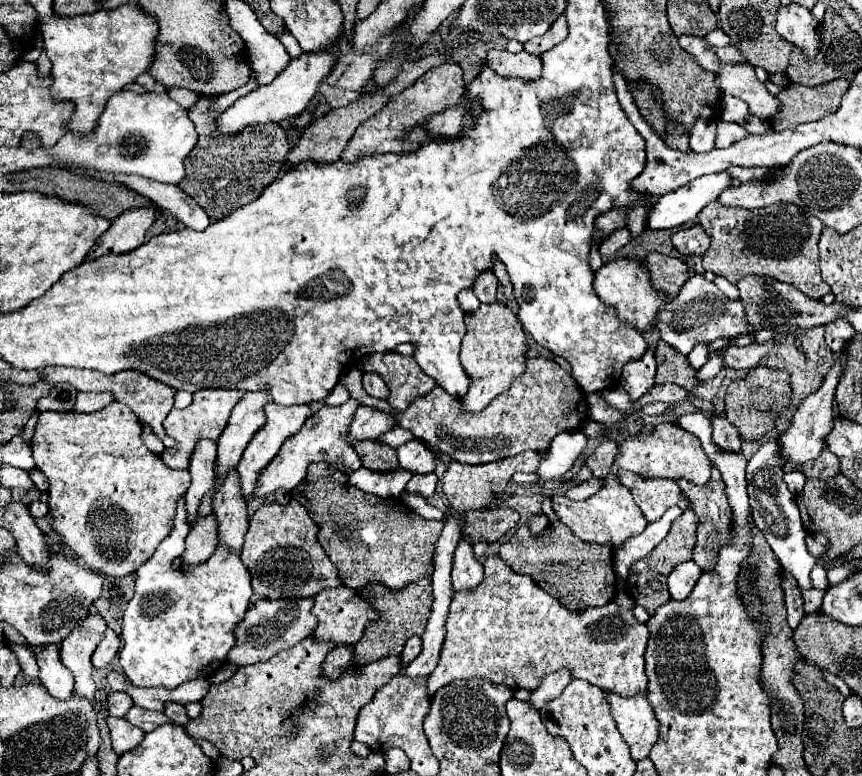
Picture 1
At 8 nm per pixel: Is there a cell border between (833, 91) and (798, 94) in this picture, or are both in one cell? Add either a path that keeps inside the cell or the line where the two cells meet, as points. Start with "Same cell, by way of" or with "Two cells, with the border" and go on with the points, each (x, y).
Same cell, by way of (798, 93)

